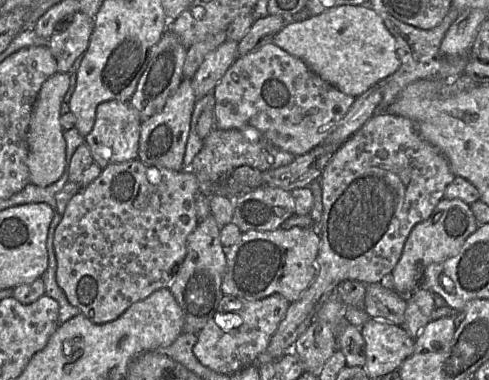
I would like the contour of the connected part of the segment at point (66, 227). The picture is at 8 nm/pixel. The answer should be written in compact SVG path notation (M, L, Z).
M140 159L110 163L100 175L86 187L82 187L69 201L58 224L53 247L57 261L56 281L65 293L69 303L78 308L86 318L95 324L104 324L119 318L131 305L139 302L161 288L168 288L187 252L187 237L198 224L195 199L199 192L196 175L190 170L174 171L165 167L148 165Z

